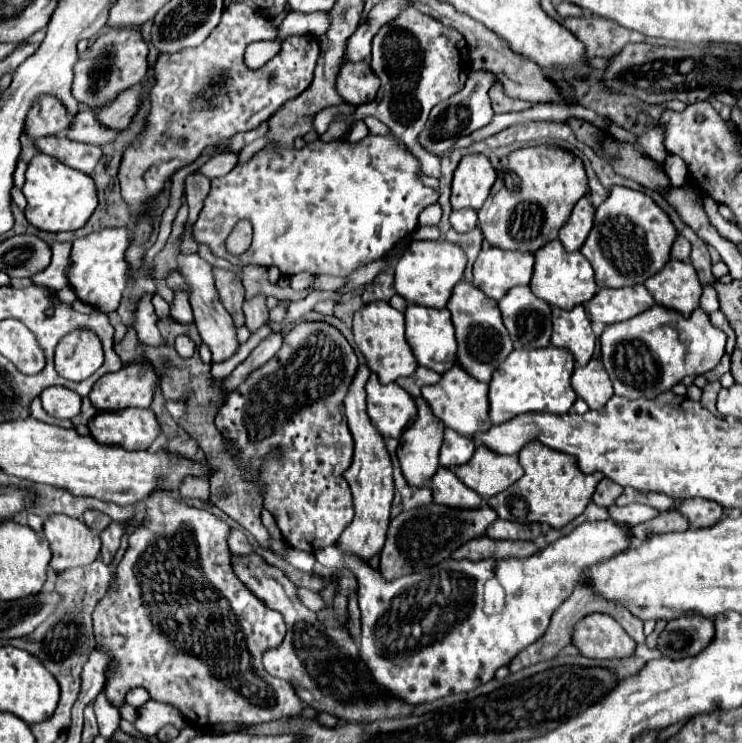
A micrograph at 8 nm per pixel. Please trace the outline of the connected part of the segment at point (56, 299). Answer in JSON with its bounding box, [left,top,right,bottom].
[52,286,76,304]

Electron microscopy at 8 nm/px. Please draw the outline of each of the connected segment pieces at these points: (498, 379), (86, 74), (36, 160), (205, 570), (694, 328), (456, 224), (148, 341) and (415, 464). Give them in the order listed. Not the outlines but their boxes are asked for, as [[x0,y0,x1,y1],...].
[[490,348,576,424],[72,28,148,108],[22,154,98,232],[94,492,304,726],[600,304,726,400],[450,208,478,232],[134,294,166,346],[398,396,446,488]]

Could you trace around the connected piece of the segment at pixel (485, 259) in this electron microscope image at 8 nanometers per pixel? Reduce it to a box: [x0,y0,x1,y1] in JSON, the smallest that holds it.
[474,248,534,300]

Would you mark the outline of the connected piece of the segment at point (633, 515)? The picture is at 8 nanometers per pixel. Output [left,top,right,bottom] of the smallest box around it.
[608,504,658,526]

